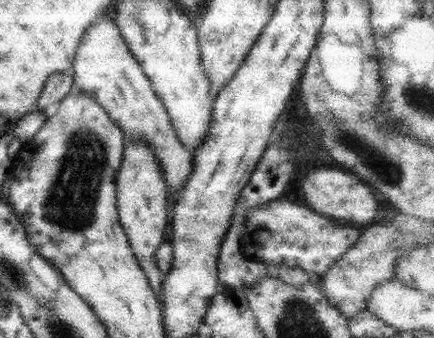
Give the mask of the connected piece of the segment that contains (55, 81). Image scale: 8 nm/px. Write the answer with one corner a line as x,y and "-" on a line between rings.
56,72
56,74
48,76
48,82
44,84
44,90
42,90
34,109
43,110
45,114
51,116
58,110
60,101
73,91
75,88
72,73

